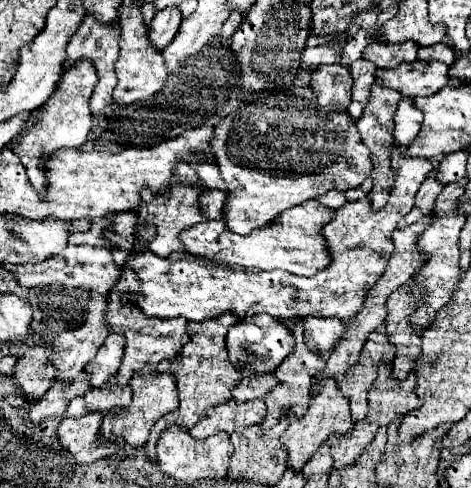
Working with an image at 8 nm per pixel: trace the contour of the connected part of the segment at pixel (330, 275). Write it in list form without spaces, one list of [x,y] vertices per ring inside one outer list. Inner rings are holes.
[[[401,98],[399,104],[397,104],[397,112],[395,112],[395,143],[393,146],[395,149],[391,152],[391,167],[395,176],[395,186],[391,191],[389,202],[385,204],[385,208],[375,212],[371,208],[371,200],[367,200],[367,196],[365,196],[357,202],[347,202],[343,208],[337,210],[335,218],[323,228],[323,236],[327,240],[327,248],[329,248],[331,258],[333,258],[333,262],[325,270],[317,272],[315,276],[305,278],[305,276],[295,276],[295,274],[289,274],[289,272],[283,272],[283,270],[261,272],[261,270],[255,270],[255,268],[235,268],[235,266],[229,266],[229,264],[203,260],[203,256],[191,256],[187,252],[181,252],[181,254],[175,252],[169,258],[159,258],[151,250],[147,250],[147,240],[149,240],[147,232],[145,232],[147,224],[143,224],[141,226],[141,248],[143,250],[141,250],[141,254],[135,254],[135,256],[129,254],[127,256],[127,264],[131,268],[135,268],[135,274],[141,280],[143,296],[125,294],[123,304],[129,304],[129,300],[131,300],[133,304],[137,304],[151,318],[183,316],[183,318],[195,320],[195,322],[217,318],[223,312],[231,312],[231,314],[239,316],[241,320],[247,318],[247,316],[253,316],[253,314],[261,314],[261,312],[267,312],[269,316],[279,318],[279,320],[305,318],[309,314],[311,316],[323,316],[323,318],[335,316],[335,318],[341,318],[341,320],[349,320],[351,316],[361,312],[367,292],[375,286],[375,282],[383,274],[383,270],[387,266],[387,260],[393,252],[393,236],[391,234],[397,228],[397,222],[413,208],[415,194],[417,194],[421,182],[429,176],[429,172],[433,168],[429,160],[423,160],[419,157],[413,158],[404,154],[407,144],[411,144],[411,140],[415,140],[421,120],[423,120],[423,114],[413,106],[413,98]]]

